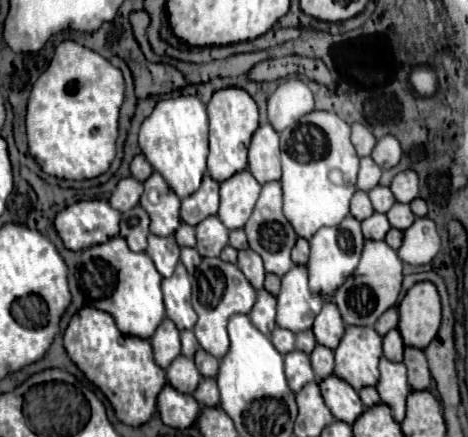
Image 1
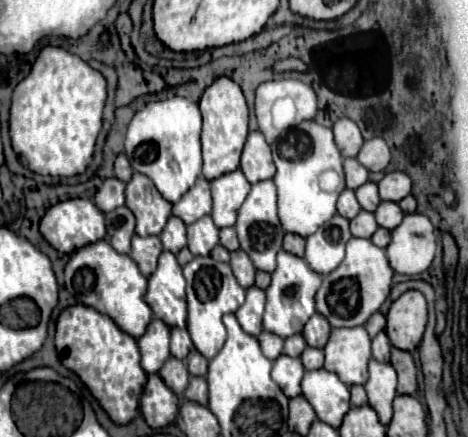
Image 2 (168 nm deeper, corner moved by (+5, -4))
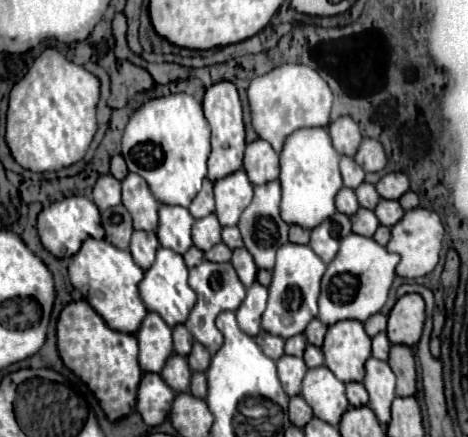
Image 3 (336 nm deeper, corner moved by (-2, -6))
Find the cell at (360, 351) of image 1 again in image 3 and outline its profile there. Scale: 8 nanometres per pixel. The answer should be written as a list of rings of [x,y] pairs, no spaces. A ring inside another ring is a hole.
[[[337,322],[325,334],[325,366],[341,380],[341,382],[363,382],[365,378],[365,362],[371,358],[371,338],[367,336],[361,322]]]

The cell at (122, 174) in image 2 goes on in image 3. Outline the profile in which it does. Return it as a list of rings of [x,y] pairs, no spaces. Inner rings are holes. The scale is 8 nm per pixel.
[[[113,156],[113,158],[111,158],[111,174],[113,174],[117,180],[123,180],[123,178],[129,174],[127,164],[125,164],[125,160],[123,160],[121,156]]]

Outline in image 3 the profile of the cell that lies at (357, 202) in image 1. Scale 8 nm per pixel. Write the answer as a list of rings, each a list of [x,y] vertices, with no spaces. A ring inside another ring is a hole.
[[[343,188],[343,190],[339,190],[339,194],[337,194],[337,198],[335,198],[335,206],[337,206],[337,210],[341,212],[341,214],[345,214],[345,216],[353,216],[361,206],[359,206],[359,200],[357,200],[357,196],[355,196],[355,192],[351,190],[351,188]]]

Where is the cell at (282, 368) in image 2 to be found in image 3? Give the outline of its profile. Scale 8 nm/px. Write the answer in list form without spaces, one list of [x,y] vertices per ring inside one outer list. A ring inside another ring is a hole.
[[[297,356],[279,358],[277,360],[277,372],[279,372],[279,380],[281,380],[287,396],[301,394],[301,382],[307,374],[307,366],[305,366],[303,358],[297,358]]]

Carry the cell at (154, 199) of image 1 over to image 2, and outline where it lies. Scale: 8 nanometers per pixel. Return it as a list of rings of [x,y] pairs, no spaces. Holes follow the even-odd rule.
[[[134,172],[132,180],[126,184],[126,206],[136,216],[138,236],[160,234],[172,214],[172,204],[158,194],[150,178],[138,172]]]

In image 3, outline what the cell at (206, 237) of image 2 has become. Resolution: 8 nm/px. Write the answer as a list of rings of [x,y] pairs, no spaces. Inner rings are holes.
[[[209,214],[207,218],[195,220],[195,224],[193,224],[193,246],[207,252],[219,242],[221,242],[221,224],[219,224],[215,214]]]

